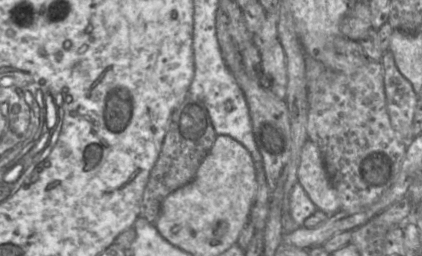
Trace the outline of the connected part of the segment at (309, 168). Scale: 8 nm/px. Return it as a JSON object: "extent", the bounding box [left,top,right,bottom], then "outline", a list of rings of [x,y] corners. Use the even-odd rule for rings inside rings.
{"extent":[297,139,340,215],"outline":[[[309,139],[301,150],[297,182],[318,209],[329,215],[340,210],[339,200],[326,172],[320,149]]]}

